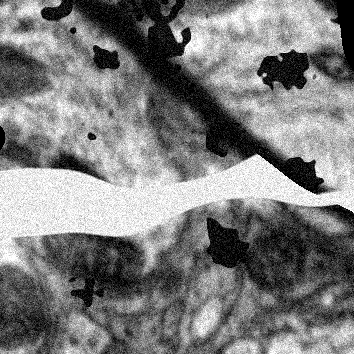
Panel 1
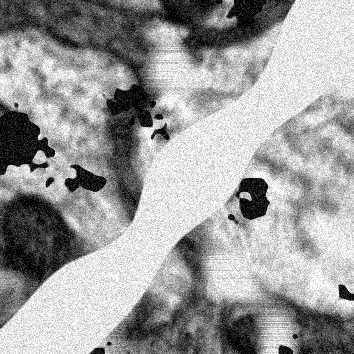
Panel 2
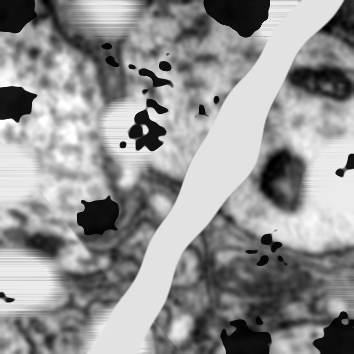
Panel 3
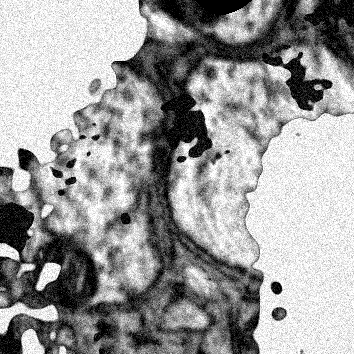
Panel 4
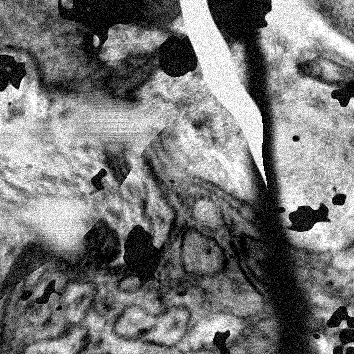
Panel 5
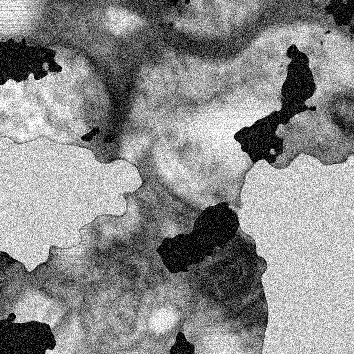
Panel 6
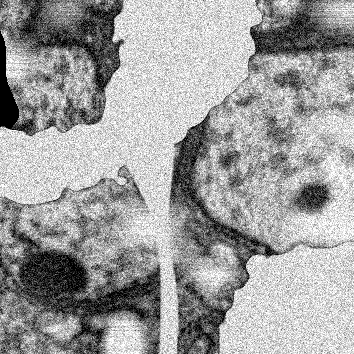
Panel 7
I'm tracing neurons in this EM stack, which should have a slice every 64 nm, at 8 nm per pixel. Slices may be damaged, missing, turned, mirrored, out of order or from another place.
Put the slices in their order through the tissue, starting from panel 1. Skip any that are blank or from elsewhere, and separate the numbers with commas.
1, 6, 2, 4, 5, 7, 3

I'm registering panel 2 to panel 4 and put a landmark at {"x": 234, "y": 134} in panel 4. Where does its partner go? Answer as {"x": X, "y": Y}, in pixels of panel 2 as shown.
{"x": 193, "y": 116}

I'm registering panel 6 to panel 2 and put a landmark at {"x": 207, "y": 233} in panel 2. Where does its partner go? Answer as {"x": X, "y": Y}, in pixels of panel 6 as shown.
{"x": 151, "y": 168}

